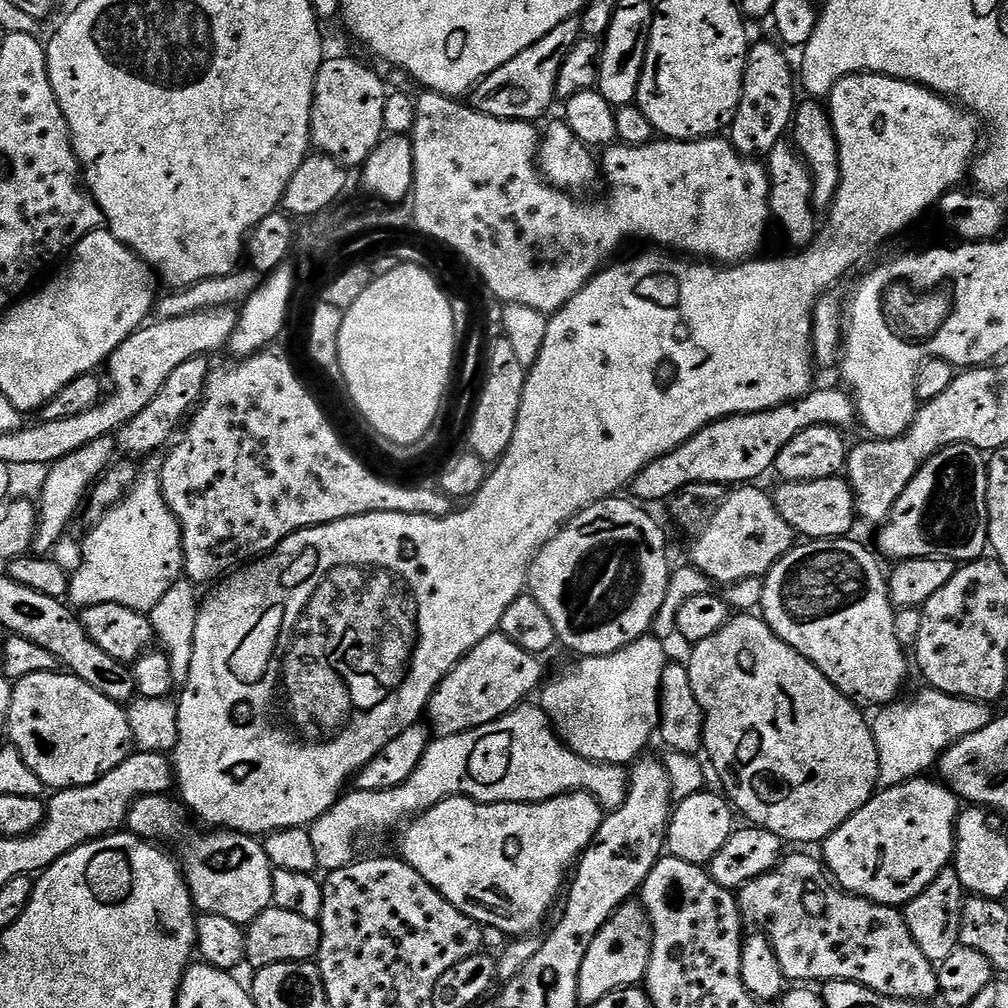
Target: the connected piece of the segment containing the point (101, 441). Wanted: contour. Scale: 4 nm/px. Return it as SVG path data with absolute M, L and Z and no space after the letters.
M112 436L98 438L98 442L90 442L90 446L82 446L82 450L74 450L74 454L66 454L66 458L55 460L47 469L44 476L44 485L40 488L40 500L38 499L38 519L36 521L36 533L32 543L32 552L38 556L48 556L58 546L58 542L69 535L68 527L76 516L76 510L81 509L86 495L92 490L96 481L108 471L110 465L117 459L118 444Z

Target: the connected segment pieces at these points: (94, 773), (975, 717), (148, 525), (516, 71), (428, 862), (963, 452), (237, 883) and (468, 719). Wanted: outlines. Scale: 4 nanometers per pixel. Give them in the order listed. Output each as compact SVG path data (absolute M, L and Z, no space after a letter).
M64 670L15 681L6 736L48 790L98 782L134 751L127 711Z
M925 687L923 691L913 700L901 699L885 704L876 717L871 717L874 746L878 746L880 788L893 788L907 780L923 777L927 768L937 767L947 748L992 724L994 711L991 703L942 694L937 688Z
M155 467L148 468L145 472L143 469L137 475L136 483L124 493L124 497L91 527L88 537L83 537L80 545L82 566L78 566L78 570L71 573L67 599L80 610L114 602L135 612L151 614L154 606L158 606L159 600L166 595L166 590L170 590L170 586L174 586L174 582L181 579L184 570L182 530L178 518L170 510L162 494L159 471Z
M573 18L554 26L546 38L534 42L534 46L526 46L518 58L510 58L506 66L498 66L494 74L478 81L470 93L471 107L499 120L540 122L556 100L558 70L562 70L562 62L566 62L570 50L574 50L581 38L579 19Z
M568 792L564 796L555 796L537 804L480 804L476 800L470 799L469 796L451 796L438 802L430 810L420 813L399 833L399 835L401 834L399 855L414 870L418 870L418 874L422 874L422 878L426 878L426 882L430 882L430 886L434 886L434 890L438 890L438 894L442 894L442 898L446 898L458 910L462 910L462 914L466 914L485 929L497 928L498 931L505 932L508 938L519 938L535 933L537 931L535 928L547 918L552 903L559 896L561 899L562 889L565 887L574 865L579 861L580 855L591 846L594 834L605 815L599 802L588 792Z
M952 444L931 456L902 490L878 532L880 548L892 562L927 556L946 556L957 562L981 559L990 548L985 453L972 444Z
M200 831L204 832L186 837L180 844L180 852L178 851L184 880L188 884L197 913L218 914L218 918L230 918L230 922L241 926L251 924L254 918L258 918L258 914L273 907L274 869L266 858L263 843L244 832Z
M499 630L493 632L491 636L482 638L482 642L478 642L478 646L471 648L456 663L454 670L450 670L450 674L446 674L446 678L442 678L442 682L434 690L426 709L426 724L431 735L439 738L441 736L462 734L466 730L486 726L490 722L502 718L506 713L519 708L531 697L528 695L532 691L535 693L541 687L540 664L536 660L539 659L533 653L522 650L522 646L510 642L510 638L506 638L504 633Z

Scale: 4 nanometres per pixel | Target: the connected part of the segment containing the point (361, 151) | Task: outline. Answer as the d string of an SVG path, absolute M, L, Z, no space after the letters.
M336 56L325 59L318 70L318 78L312 95L312 142L311 147L317 153L332 156L345 169L359 169L370 158L370 154L380 145L385 135L382 122L382 110L386 110L386 98L389 85L384 85L384 80L368 64L355 60L352 56Z

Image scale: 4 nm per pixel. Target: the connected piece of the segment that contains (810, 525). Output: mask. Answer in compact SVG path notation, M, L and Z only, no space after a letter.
M831 476L830 478L822 478L821 480L811 480L810 482L784 482L779 485L781 488L777 492L771 493L772 501L776 504L778 514L782 514L782 518L786 518L786 522L790 522L790 526L801 537L808 540L839 540L847 537L848 532L852 528L852 523L857 523L858 513L856 511L856 495L852 492L852 485L847 479L840 476Z

